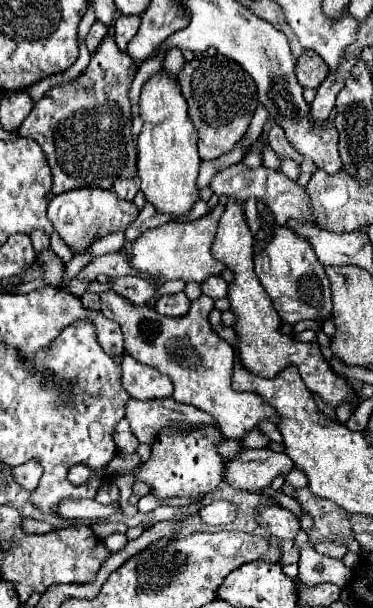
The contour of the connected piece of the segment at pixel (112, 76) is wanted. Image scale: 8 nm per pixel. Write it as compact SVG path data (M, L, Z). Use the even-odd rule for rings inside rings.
M110 27L102 45L92 55L88 69L80 75L80 81L52 87L34 103L34 109L18 127L20 137L34 139L46 153L54 177L52 191L56 195L80 187L112 189L114 181L136 177L138 151L132 139L132 103L128 99L136 69L136 61L118 51ZM90 83L92 91L86 91Z

